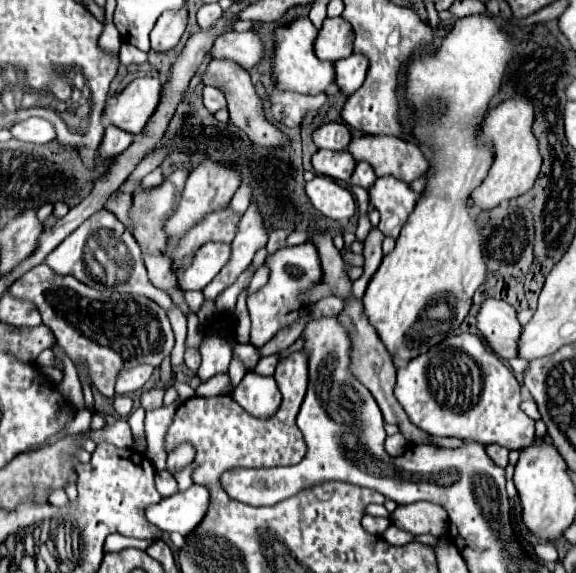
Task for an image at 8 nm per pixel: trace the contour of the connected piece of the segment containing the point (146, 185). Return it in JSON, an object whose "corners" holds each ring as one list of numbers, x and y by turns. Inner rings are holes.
{"corners":[[159,166,155,169,155,171,152,171,142,179,138,189,153,189,153,187,157,187,157,185,160,185,162,182,162,170]]}

